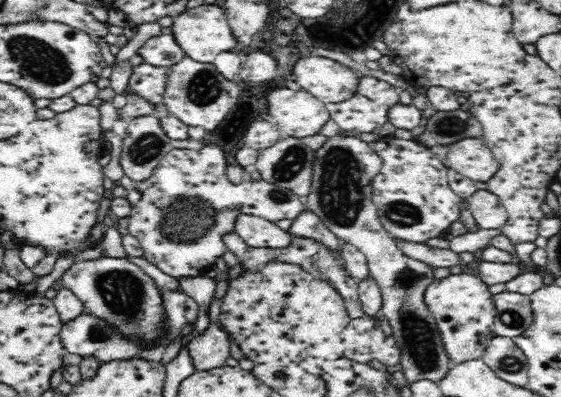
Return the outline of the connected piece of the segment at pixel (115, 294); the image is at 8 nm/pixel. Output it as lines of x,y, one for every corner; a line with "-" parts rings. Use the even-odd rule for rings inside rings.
102,257
79,261
62,274
61,284
72,290
93,316
113,325
119,333
129,338
153,342
164,324
165,309
157,283
128,259

